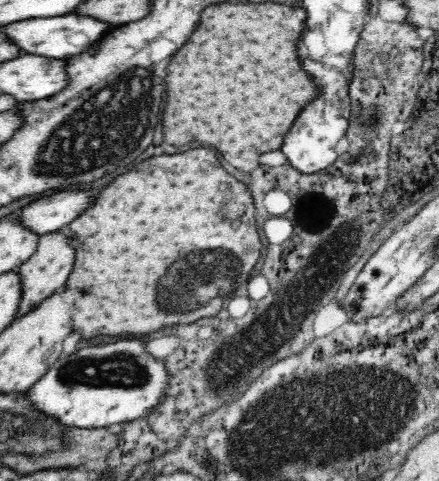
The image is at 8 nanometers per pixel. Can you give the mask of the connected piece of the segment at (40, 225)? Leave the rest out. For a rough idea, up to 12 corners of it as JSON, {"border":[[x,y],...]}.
{"border":[[68,191],[21,209],[38,236],[74,221],[96,191]]}

